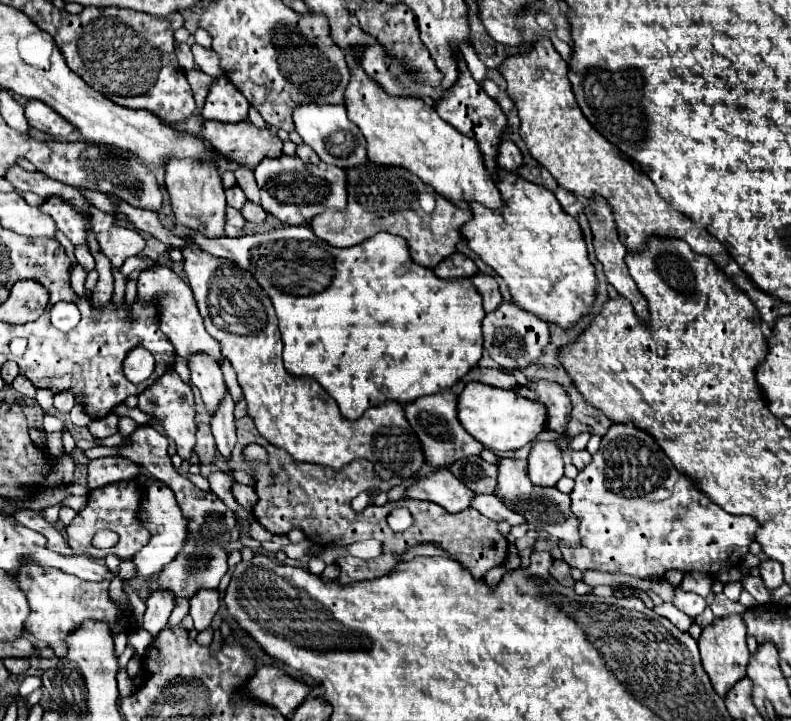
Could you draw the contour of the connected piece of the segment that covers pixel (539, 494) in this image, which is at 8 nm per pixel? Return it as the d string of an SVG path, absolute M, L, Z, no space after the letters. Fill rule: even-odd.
M502 458L498 460L498 484L494 490L494 496L498 496L510 510L516 510L518 514L524 514L530 530L546 532L550 536L556 536L568 546L578 546L578 530L576 530L576 516L570 510L570 496L558 492L556 488L540 488L530 484L528 480L528 464L526 460L510 460Z

